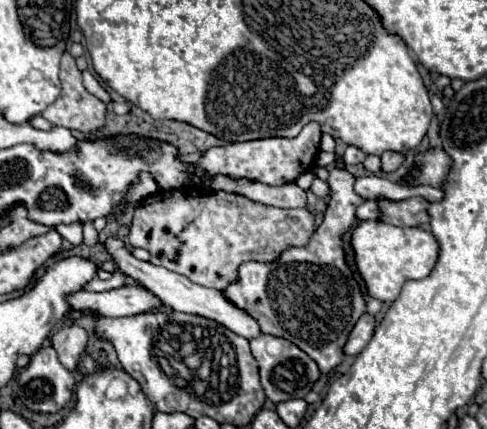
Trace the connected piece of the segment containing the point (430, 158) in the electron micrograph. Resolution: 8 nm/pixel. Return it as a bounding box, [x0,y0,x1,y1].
[411,149,449,187]

